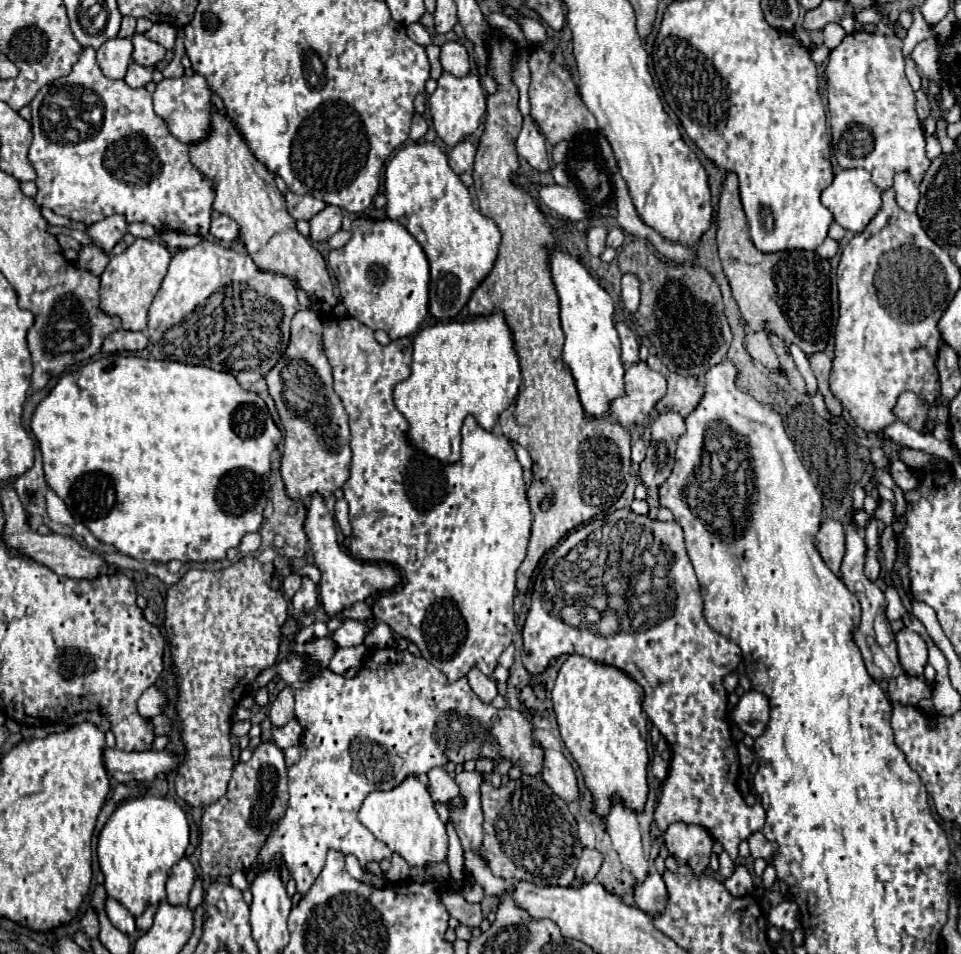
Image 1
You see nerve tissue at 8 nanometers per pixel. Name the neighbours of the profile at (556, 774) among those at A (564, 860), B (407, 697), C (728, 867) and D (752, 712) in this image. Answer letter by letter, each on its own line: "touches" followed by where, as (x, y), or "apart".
A: touches (551, 788)
B: touches (542, 761)
C: apart
D: apart

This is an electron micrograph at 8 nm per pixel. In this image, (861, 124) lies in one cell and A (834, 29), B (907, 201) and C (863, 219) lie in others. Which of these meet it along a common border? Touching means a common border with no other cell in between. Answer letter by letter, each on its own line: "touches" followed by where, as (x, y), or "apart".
A: touches (840, 42)
B: touches (904, 171)
C: touches (870, 175)

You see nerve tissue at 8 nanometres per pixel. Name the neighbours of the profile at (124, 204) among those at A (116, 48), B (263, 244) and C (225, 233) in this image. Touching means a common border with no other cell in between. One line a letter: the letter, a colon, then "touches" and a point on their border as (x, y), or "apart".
A: touches (101, 69)
B: touches (203, 176)
C: touches (210, 224)

